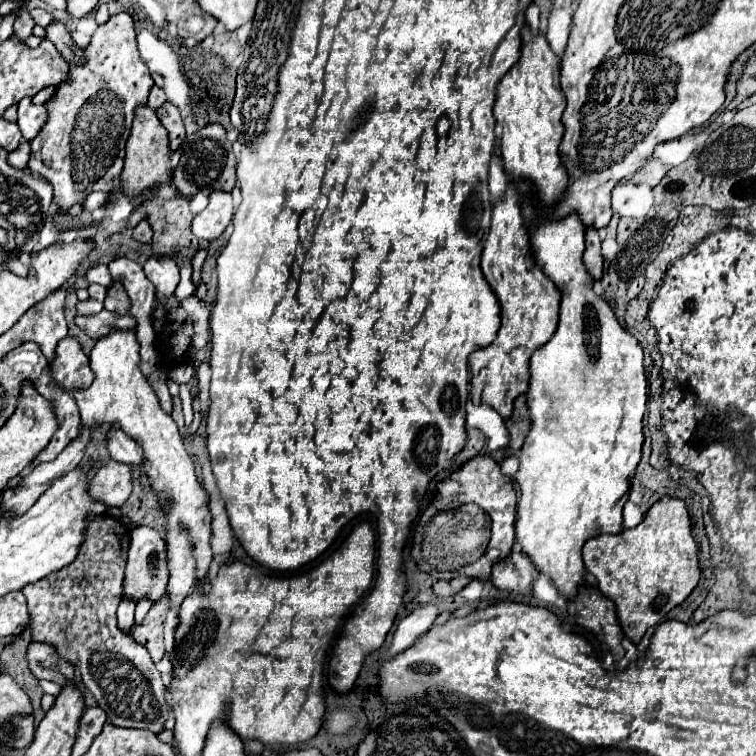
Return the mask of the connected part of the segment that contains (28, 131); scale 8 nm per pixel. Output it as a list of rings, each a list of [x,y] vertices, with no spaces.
[[[23,97],[19,101],[19,121],[17,121],[17,125],[19,125],[19,129],[21,129],[21,133],[27,141],[31,141],[31,137],[39,135],[39,129],[43,129],[45,121],[47,121],[45,105],[35,105],[27,97]]]

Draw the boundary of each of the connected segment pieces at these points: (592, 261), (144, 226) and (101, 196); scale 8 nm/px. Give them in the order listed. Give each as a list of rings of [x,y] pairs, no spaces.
[[[587,229],[585,233],[585,253],[583,265],[587,273],[591,273],[593,281],[601,281],[603,277],[603,257],[601,257],[601,239],[597,229]]]
[[[141,221],[135,229],[133,229],[133,239],[139,243],[151,243],[151,227],[147,221]]]
[[[91,193],[87,199],[85,199],[85,207],[89,211],[95,211],[99,207],[103,207],[107,203],[107,195],[105,193]]]

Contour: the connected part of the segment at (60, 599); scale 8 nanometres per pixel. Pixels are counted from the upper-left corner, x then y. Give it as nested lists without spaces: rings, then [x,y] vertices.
[[[111,515],[95,517],[89,523],[87,539],[81,545],[79,557],[59,573],[51,573],[49,577],[43,577],[43,581],[23,587],[23,595],[27,597],[29,603],[33,641],[55,645],[57,653],[79,669],[85,687],[95,695],[97,705],[107,713],[107,721],[117,727],[149,729],[153,733],[161,733],[165,729],[163,727],[165,721],[171,717],[171,707],[163,697],[167,687],[161,679],[161,673],[155,669],[155,663],[149,657],[147,649],[143,645],[137,645],[131,635],[123,633],[117,627],[115,613],[123,597],[127,549],[129,549],[129,529],[121,521],[111,519]]]

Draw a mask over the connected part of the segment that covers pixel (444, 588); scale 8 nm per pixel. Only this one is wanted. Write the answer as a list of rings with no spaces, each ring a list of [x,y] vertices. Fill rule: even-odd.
[[[464,576],[451,579],[451,581],[437,581],[437,583],[433,585],[433,591],[435,591],[435,595],[439,595],[439,597],[449,597],[449,595],[459,593],[469,581],[471,581],[471,579]]]

